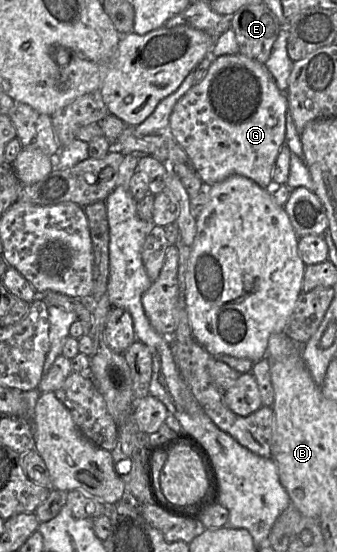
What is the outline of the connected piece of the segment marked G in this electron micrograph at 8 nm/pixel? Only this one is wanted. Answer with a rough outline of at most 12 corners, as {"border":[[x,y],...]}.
{"border":[[212,58],[168,132],[205,186],[271,189],[288,100],[265,64]]}

